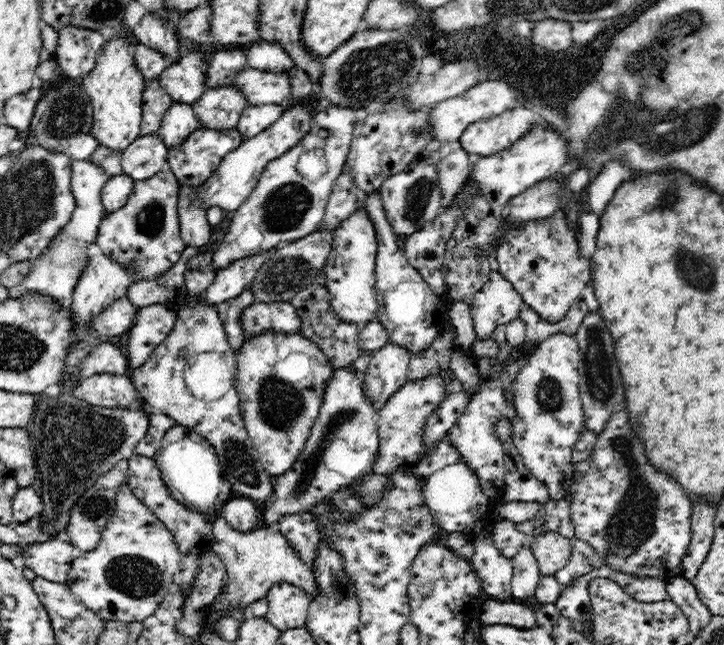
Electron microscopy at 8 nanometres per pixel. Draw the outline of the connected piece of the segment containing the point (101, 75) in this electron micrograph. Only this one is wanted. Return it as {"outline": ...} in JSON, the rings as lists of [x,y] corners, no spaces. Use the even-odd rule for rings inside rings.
{"outline":[[[120,33],[106,42],[102,56],[96,60],[94,68],[84,78],[83,86],[93,106],[92,135],[98,139],[99,146],[108,147],[108,150],[122,152],[134,139],[138,139],[141,131],[143,92],[145,78],[138,70],[133,48],[133,37]]]}

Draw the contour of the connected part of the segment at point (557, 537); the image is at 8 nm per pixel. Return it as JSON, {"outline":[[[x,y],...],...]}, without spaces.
{"outline":[[[545,532],[531,538],[530,547],[543,575],[559,575],[569,564],[572,546],[570,539],[557,532]]]}

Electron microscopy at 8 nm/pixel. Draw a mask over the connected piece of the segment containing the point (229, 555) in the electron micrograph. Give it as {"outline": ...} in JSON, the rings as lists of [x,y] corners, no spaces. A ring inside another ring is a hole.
{"outline":[[[221,516],[211,519],[213,523],[214,552],[226,567],[226,582],[214,601],[212,620],[227,615],[230,611],[249,611],[248,606],[259,598],[264,598],[274,584],[289,582],[306,591],[312,597],[319,594],[319,585],[311,567],[306,565],[300,555],[288,544],[286,537],[275,527],[262,526],[256,530],[242,533],[230,526]]]}

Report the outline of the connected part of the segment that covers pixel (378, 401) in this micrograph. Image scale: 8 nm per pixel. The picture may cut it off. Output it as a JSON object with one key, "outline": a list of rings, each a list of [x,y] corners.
{"outline":[[[388,342],[371,352],[367,374],[363,377],[366,392],[372,406],[378,410],[394,391],[406,386],[410,379],[411,354],[396,343]]]}

